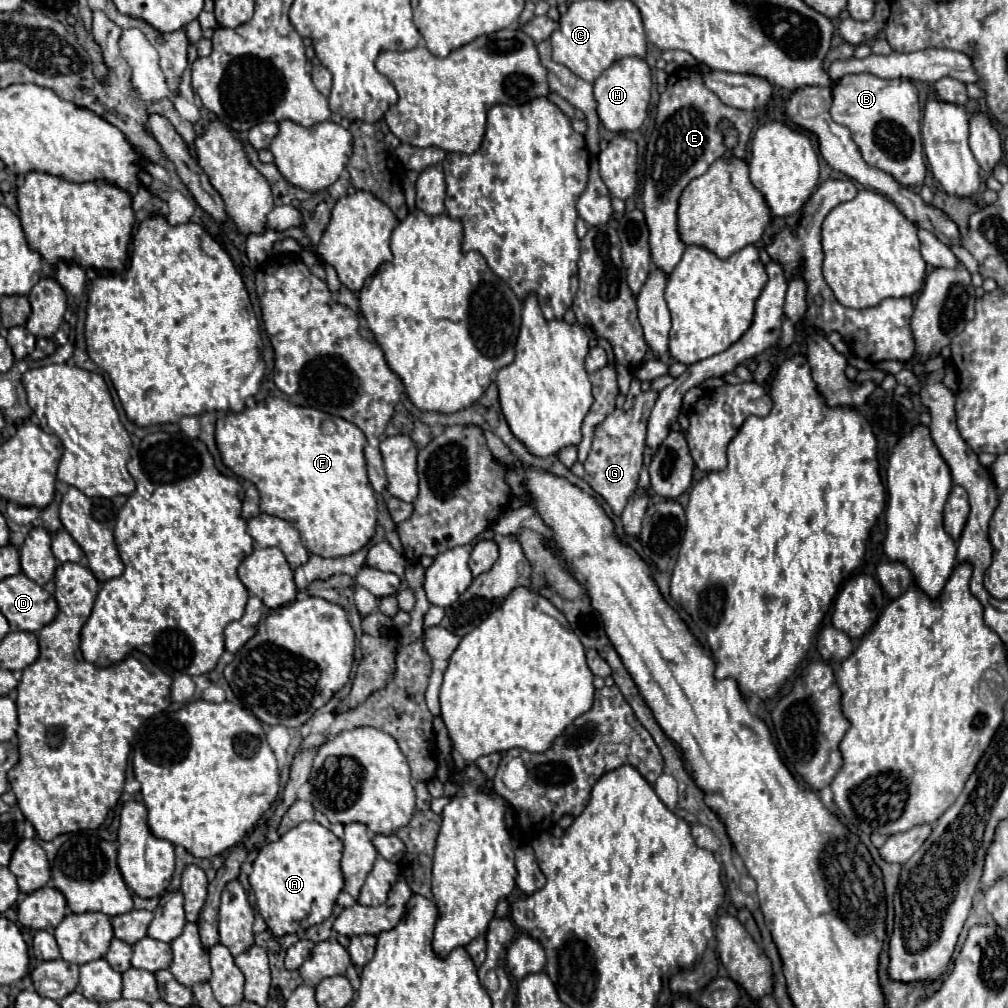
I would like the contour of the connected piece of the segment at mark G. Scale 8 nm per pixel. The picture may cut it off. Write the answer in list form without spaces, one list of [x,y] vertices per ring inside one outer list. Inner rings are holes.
[[[633,379],[631,389],[627,393],[627,401],[621,409],[615,409],[601,425],[595,429],[593,445],[585,461],[585,481],[593,487],[597,495],[601,495],[613,509],[615,515],[623,513],[623,507],[627,505],[631,493],[637,487],[639,471],[643,467],[643,449],[645,449],[645,431],[647,431],[647,419],[649,413],[657,401],[659,393],[649,389],[641,391],[641,381]]]

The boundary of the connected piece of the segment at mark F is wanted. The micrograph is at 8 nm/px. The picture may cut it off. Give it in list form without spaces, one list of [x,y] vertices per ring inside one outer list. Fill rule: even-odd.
[[[269,397],[253,409],[227,413],[217,419],[217,447],[223,463],[239,477],[255,483],[261,495],[261,511],[289,521],[301,535],[305,549],[319,557],[343,557],[363,549],[375,535],[377,499],[367,479],[365,467],[365,435],[353,423],[327,415],[311,407],[299,407],[279,397]]]

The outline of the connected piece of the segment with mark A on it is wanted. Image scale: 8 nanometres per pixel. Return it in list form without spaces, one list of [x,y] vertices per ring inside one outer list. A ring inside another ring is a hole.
[[[315,821],[299,823],[281,835],[279,841],[265,843],[259,849],[249,884],[256,898],[255,908],[275,937],[297,933],[299,927],[307,929],[329,919],[337,895],[343,889],[343,873],[339,867],[341,851],[343,843]]]

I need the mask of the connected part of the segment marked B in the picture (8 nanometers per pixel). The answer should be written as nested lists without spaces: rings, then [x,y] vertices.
[[[871,73],[845,75],[833,87],[831,117],[851,131],[867,165],[889,173],[903,187],[923,185],[927,167],[919,135],[921,111],[917,89],[909,79],[879,79]]]

